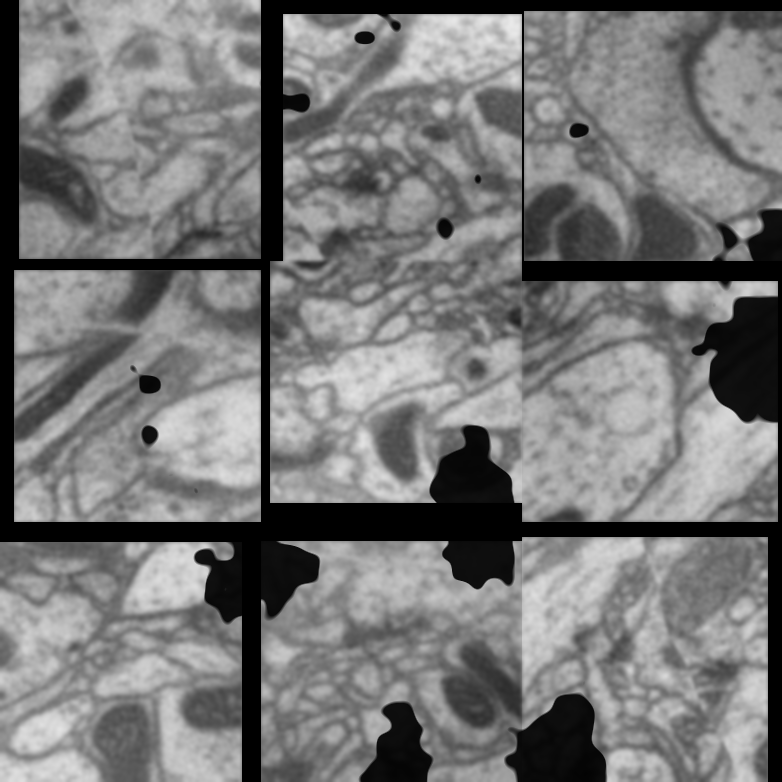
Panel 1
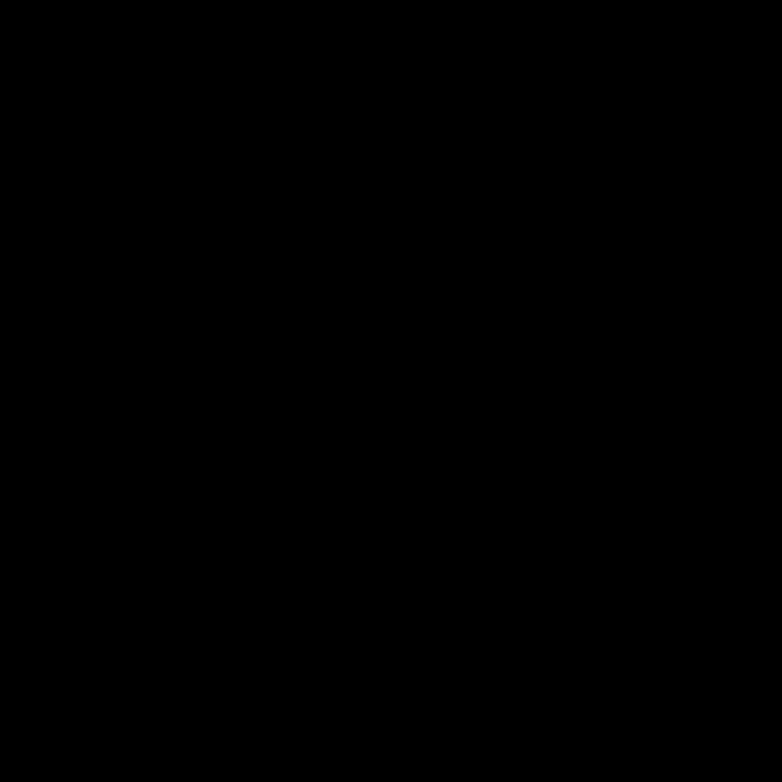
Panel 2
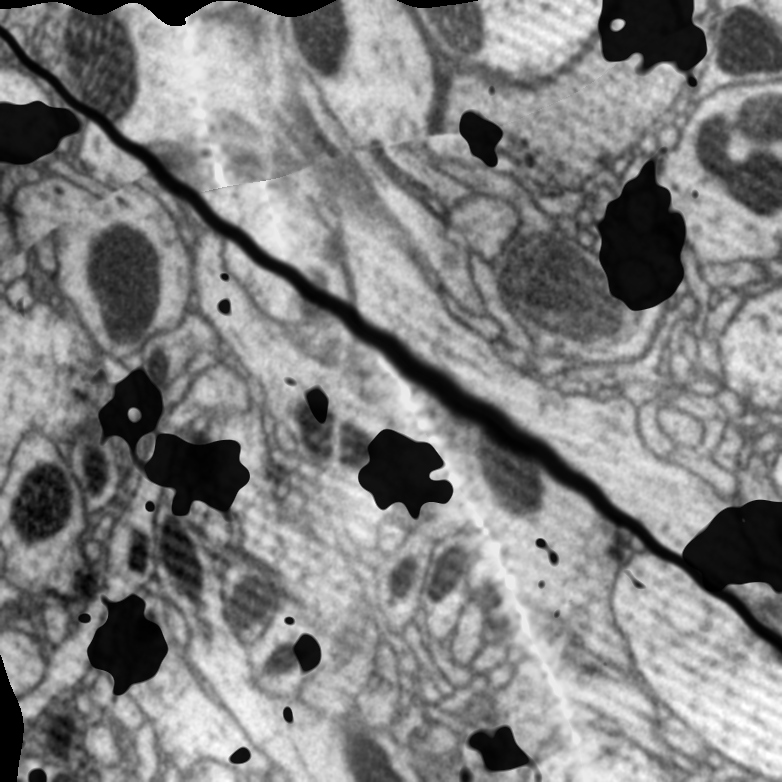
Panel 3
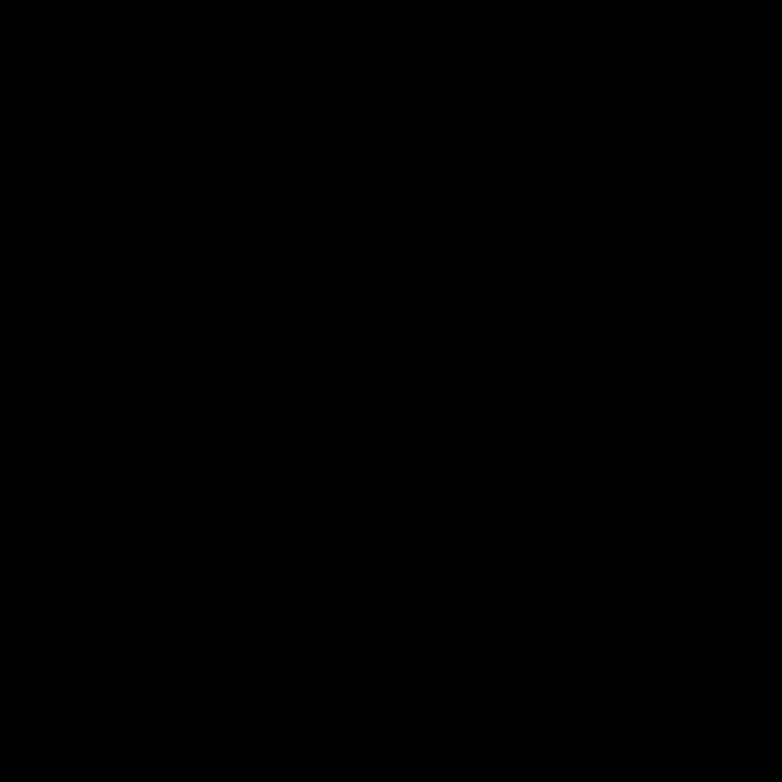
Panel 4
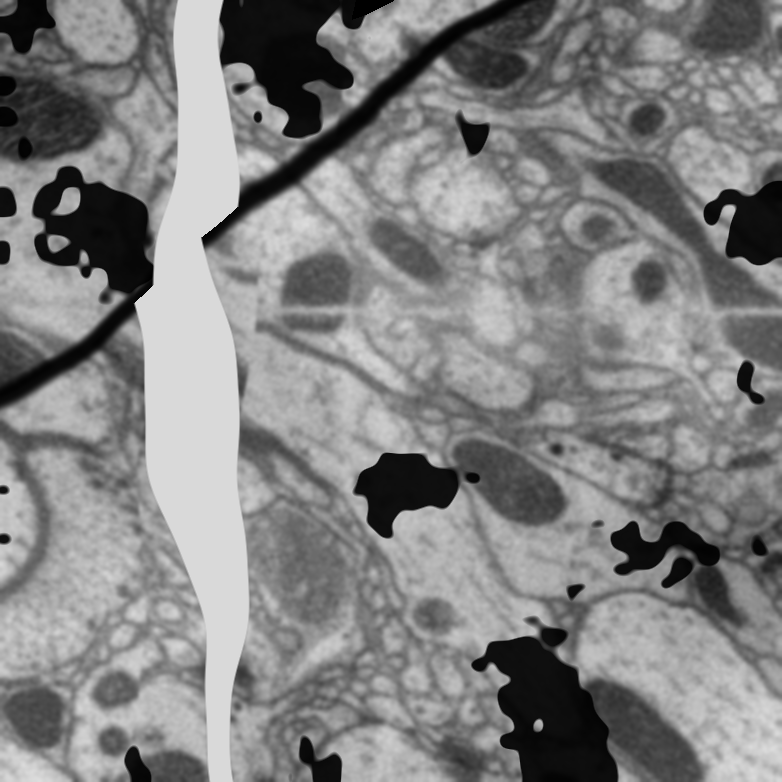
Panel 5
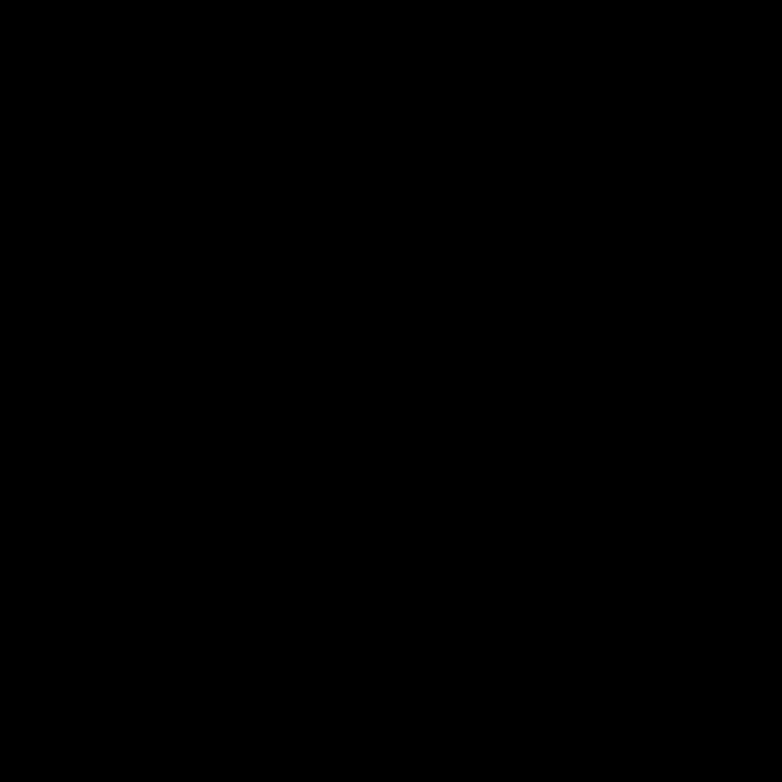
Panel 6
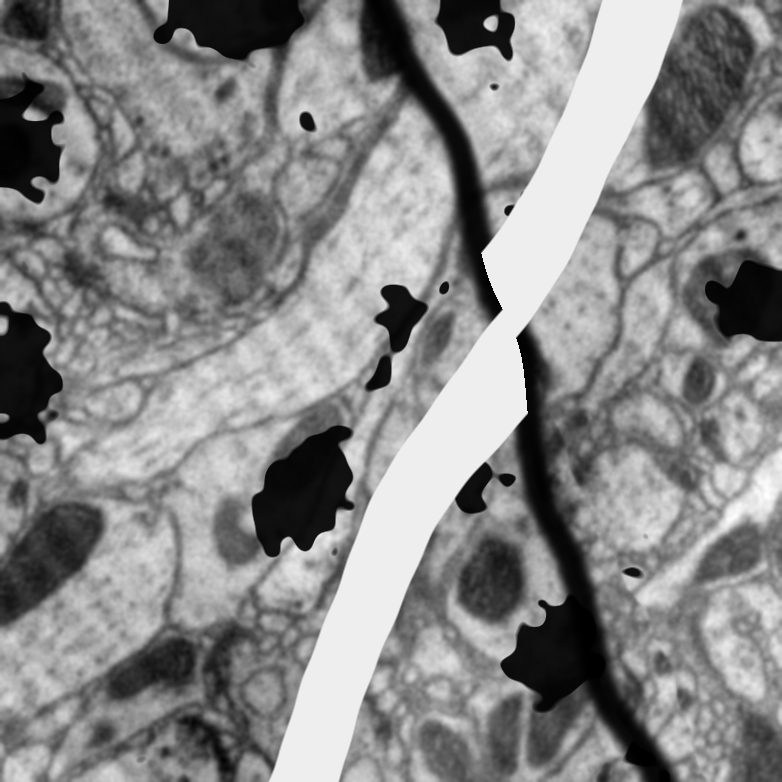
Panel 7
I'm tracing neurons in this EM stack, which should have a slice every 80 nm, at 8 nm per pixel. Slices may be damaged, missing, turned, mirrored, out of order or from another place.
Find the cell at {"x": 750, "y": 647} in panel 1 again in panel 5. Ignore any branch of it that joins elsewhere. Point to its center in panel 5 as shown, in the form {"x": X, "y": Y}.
{"x": 181, "y": 655}

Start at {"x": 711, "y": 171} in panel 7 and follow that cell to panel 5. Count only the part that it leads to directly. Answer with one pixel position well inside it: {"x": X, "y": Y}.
{"x": 108, "y": 81}

